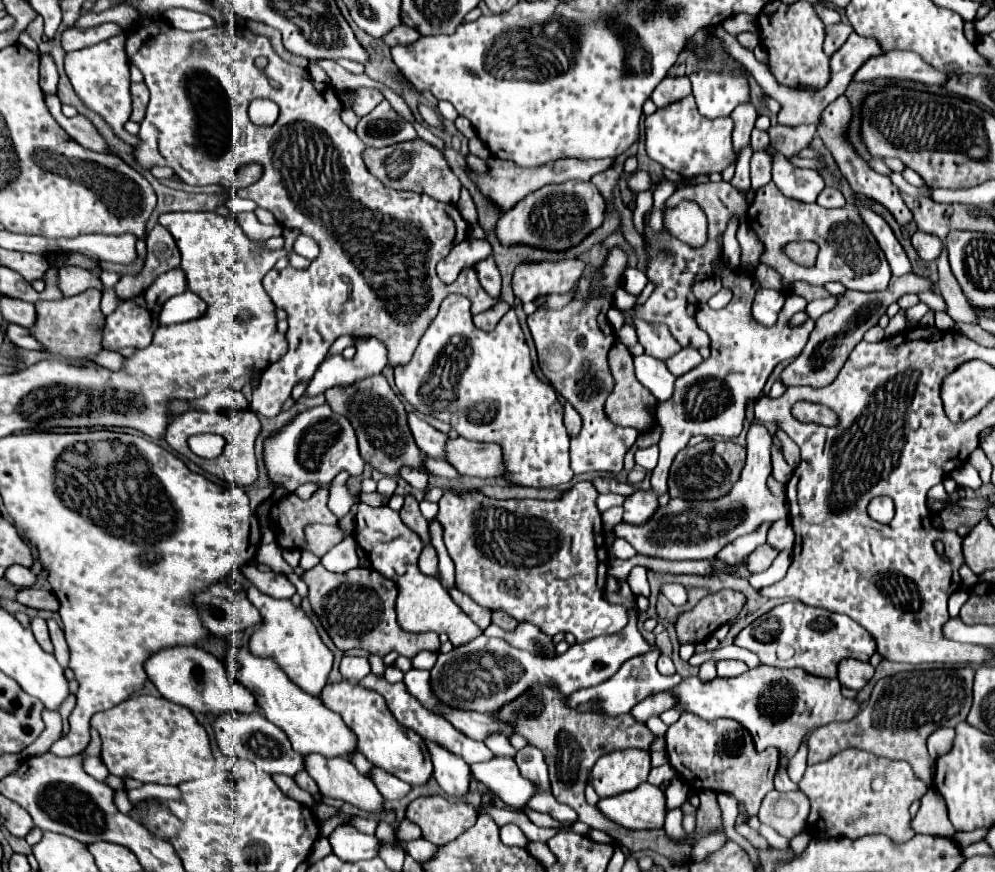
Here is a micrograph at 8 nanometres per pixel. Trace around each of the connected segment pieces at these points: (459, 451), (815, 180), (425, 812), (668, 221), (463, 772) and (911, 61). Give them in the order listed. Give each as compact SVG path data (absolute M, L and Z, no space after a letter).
M465 438L449 440L447 462L451 462L463 476L503 478L507 472L501 446L495 442L471 442Z
M767 148L773 154L773 182L787 196L799 202L815 202L817 194L823 190L823 178L815 170L797 168L787 162L785 156Z
M421 796L407 806L407 818L423 830L429 842L449 844L477 820L477 810L467 802L453 802L441 796Z
M683 200L679 206L665 210L663 224L673 238L695 250L707 244L707 218L693 200Z
M427 742L427 748L431 752L431 762L435 768L433 776L439 782L439 786L445 790L449 798L463 800L465 794L469 792L469 782L471 782L469 766L455 754L449 754L445 748L433 742Z
M893 50L889 54L881 54L875 58L869 58L865 66L861 66L853 80L855 82L873 82L873 80L911 80L927 86L935 86L945 82L947 74L941 74L933 70L931 66L925 66L917 54Z

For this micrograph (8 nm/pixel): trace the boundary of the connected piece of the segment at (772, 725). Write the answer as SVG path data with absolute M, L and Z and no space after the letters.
M757 666L741 676L713 678L709 682L703 682L699 676L689 676L667 692L677 700L677 708L697 714L703 720L737 720L743 728L749 730L759 752L769 746L783 750L787 754L783 764L787 764L787 760L797 752L805 732L811 732L813 728L829 722L845 722L857 714L859 704L855 700L843 698L839 690L839 680L819 678L799 668L787 670Z

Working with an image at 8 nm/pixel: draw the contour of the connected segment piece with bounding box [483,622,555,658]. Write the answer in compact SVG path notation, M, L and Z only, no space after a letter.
M523 622L515 630L509 630L509 632L495 624L490 624L483 631L483 634L499 636L499 638L507 640L507 644L511 644L515 648L521 648L521 650L527 650L535 656L543 656L543 658L553 658L555 656L553 640L539 626L533 626L529 622Z

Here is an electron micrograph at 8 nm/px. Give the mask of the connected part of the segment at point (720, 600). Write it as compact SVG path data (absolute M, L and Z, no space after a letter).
M721 590L717 594L709 594L699 604L687 612L681 612L675 620L675 632L679 638L679 644L701 644L707 642L709 636L735 618L743 606L747 604L747 598L741 592L733 590Z

